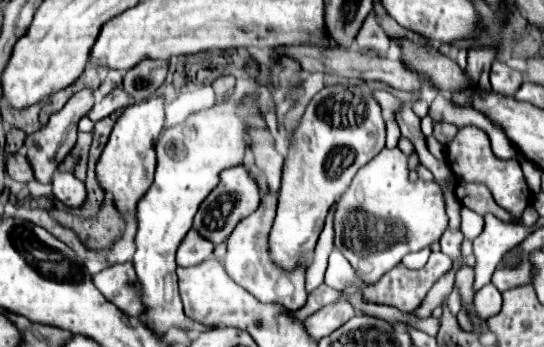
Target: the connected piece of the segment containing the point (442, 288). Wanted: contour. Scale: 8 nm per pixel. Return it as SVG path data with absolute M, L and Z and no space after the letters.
M454 262L454 268L434 284L434 288L428 292L426 300L422 302L422 306L414 312L416 316L424 316L424 318L430 316L430 312L448 298L448 294L452 292L452 286L454 286L454 272L456 272L456 268L458 268L458 264Z

